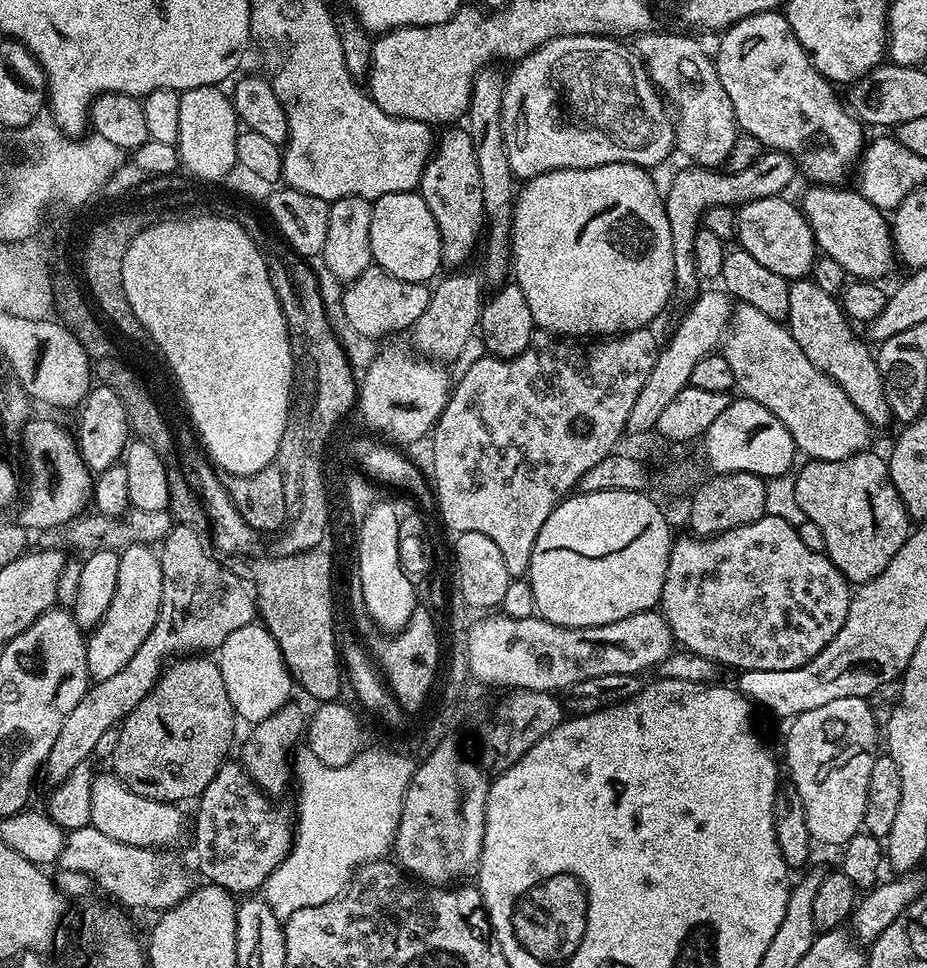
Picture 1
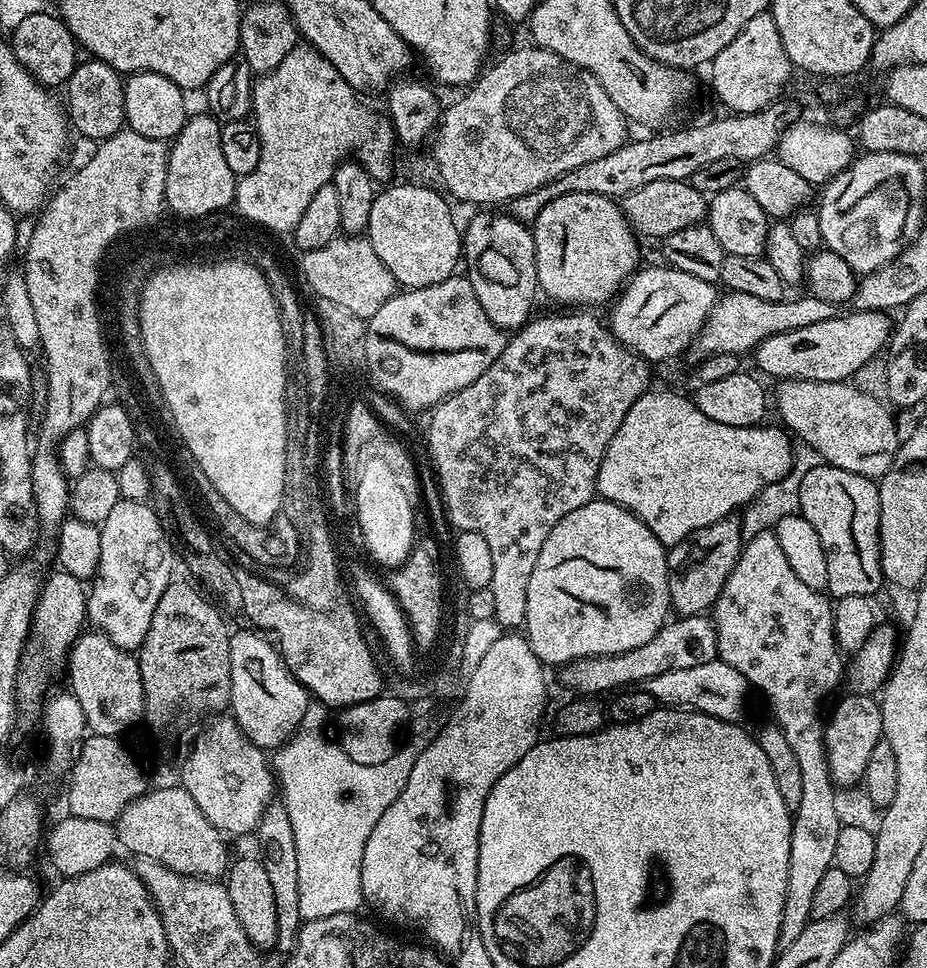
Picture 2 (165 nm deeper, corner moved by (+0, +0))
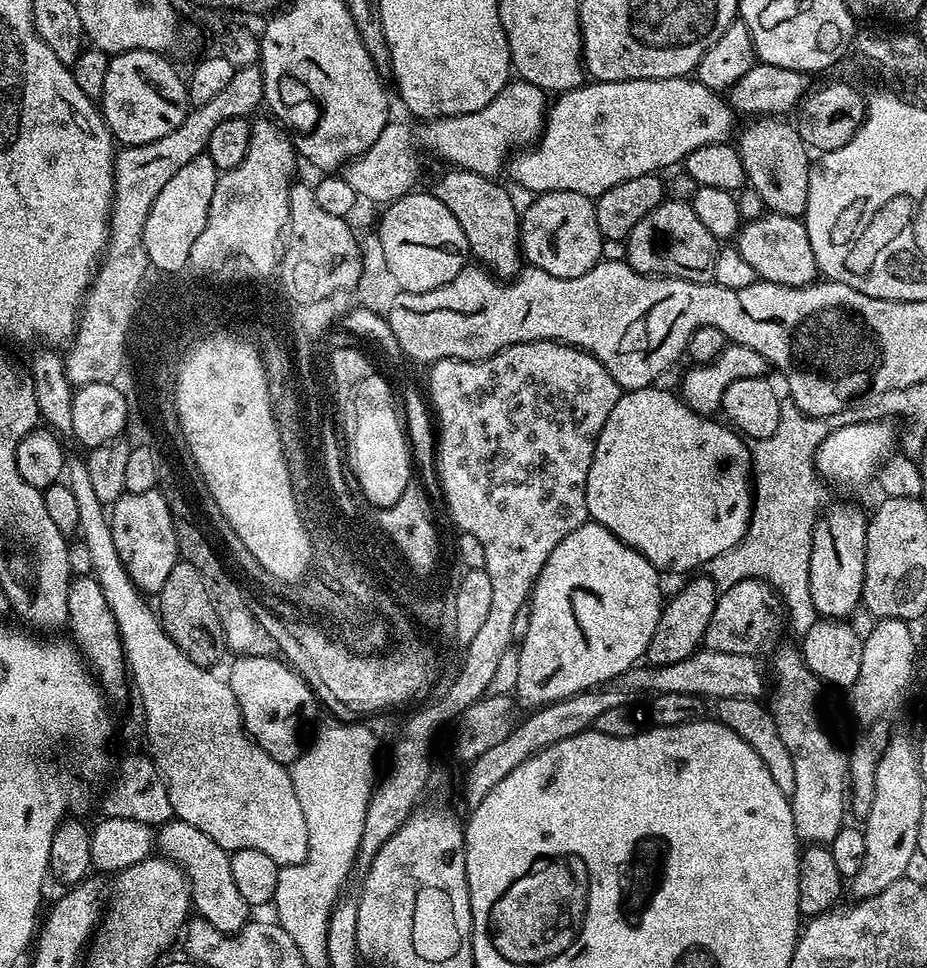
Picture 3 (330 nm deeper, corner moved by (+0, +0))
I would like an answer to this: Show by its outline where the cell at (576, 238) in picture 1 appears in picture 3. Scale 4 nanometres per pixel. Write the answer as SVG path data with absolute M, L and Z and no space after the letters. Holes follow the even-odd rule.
M558 190L539 193L533 200L520 217L520 250L531 267L546 270L554 278L578 278L600 263L606 241L598 230L593 197Z

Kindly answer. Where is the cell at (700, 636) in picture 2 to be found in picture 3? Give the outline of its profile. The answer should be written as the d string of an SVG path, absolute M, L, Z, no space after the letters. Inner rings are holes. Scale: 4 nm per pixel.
M759 578L723 589L716 598L714 618L710 618L710 626L706 626L704 644L713 652L747 656L756 656L763 648L771 649L777 643L776 627L780 624L775 604L778 600L772 585Z

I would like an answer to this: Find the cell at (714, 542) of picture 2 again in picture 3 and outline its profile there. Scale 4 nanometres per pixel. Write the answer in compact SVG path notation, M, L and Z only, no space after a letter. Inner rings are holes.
M704 574L685 580L688 581L669 600L667 597L666 603L660 609L658 626L654 630L654 638L650 638L650 646L646 653L649 665L666 666L682 662L693 656L704 644L706 626L710 626L710 618L714 618L718 589L714 581L709 580Z

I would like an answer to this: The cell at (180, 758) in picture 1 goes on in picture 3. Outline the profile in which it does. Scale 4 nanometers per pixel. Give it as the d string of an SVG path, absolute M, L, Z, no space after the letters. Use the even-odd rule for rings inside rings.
M180 560L166 578L158 594L158 619L166 634L198 666L211 669L212 663L226 652L221 623L216 622L212 608L209 607L206 586L201 574L188 561Z

